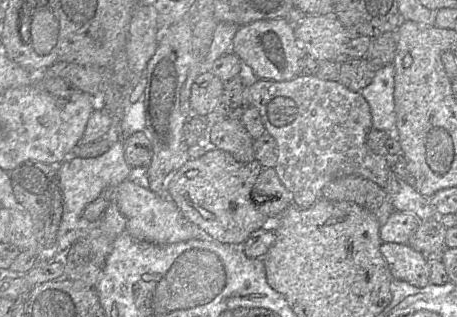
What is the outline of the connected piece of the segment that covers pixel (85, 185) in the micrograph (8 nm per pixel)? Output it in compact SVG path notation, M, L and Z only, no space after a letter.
M113 141L109 149L94 158L71 156L56 166L58 186L62 195L62 217L56 235L58 256L62 256L77 240L86 236L96 222L82 217L86 205L93 202L104 188L116 188L129 178L131 168L124 159L123 141Z

